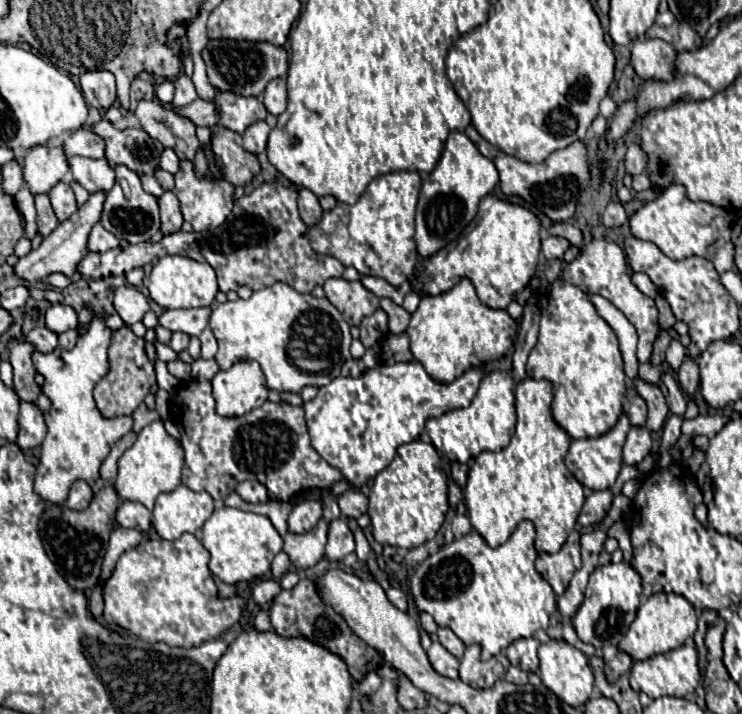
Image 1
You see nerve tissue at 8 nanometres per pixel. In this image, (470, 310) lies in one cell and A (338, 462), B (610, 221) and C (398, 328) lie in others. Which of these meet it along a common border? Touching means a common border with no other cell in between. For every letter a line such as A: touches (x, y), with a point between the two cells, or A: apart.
A: touches (440, 381)
B: apart
C: touches (407, 324)

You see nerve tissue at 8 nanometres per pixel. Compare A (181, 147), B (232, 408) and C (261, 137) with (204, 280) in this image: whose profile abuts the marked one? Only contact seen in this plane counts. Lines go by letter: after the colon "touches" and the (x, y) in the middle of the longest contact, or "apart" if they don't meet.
A: apart
B: apart
C: apart

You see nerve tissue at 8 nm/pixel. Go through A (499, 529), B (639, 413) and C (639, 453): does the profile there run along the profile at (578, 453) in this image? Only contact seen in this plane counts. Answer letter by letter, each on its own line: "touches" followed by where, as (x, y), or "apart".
A: touches (569, 469)
B: touches (627, 417)
C: touches (623, 444)

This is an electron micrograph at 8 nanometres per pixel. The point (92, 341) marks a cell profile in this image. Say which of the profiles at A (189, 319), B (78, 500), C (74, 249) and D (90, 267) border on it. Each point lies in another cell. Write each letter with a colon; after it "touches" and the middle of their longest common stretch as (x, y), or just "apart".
A: apart
B: touches (71, 486)
C: apart
D: apart

